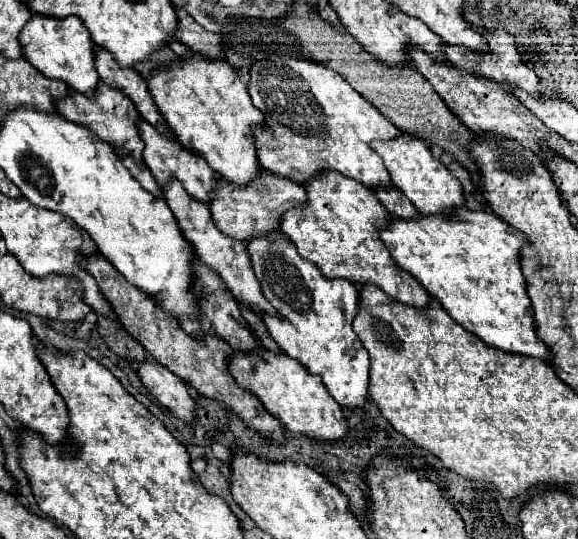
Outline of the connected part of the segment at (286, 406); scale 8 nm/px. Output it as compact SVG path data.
M268 350L260 354L234 352L230 360L230 372L240 388L254 392L264 408L274 414L288 432L310 436L312 440L342 440L348 432L348 422L340 404L330 396L318 376L308 374L296 360L286 354L272 354Z

